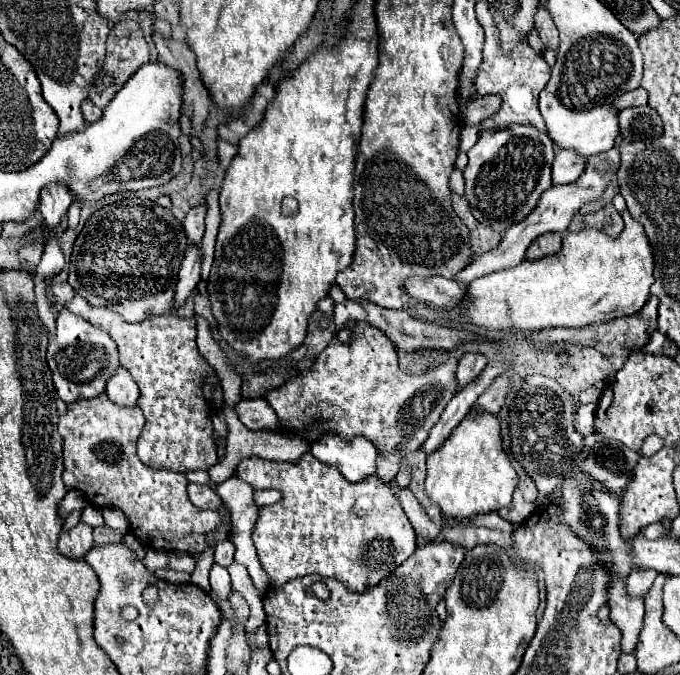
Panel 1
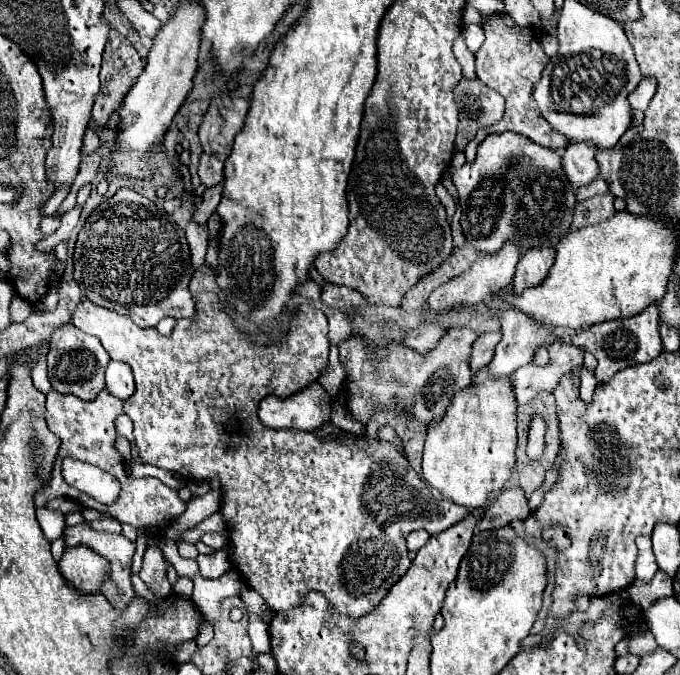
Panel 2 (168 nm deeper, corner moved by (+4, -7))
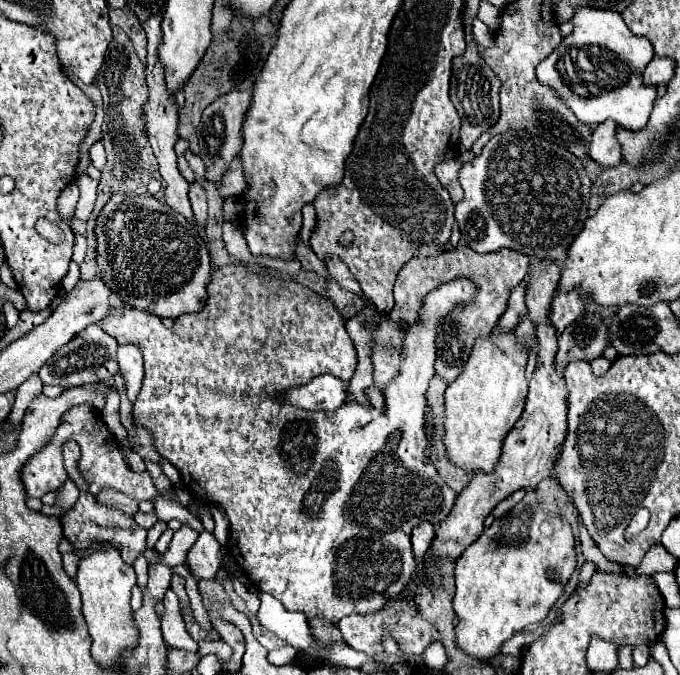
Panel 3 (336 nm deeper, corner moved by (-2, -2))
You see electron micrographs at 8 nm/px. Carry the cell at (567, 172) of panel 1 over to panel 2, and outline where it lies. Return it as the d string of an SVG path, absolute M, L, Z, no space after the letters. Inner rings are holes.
M574 142L562 152L564 170L574 186L584 186L592 182L600 172L596 172L596 146L592 142Z

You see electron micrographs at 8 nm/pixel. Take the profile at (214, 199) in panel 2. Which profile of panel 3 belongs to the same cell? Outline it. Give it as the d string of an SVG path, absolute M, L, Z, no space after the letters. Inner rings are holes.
M236 157L230 163L228 171L224 173L218 193L220 193L222 199L228 199L228 197L234 197L234 195L240 195L244 189L246 189L246 181L244 181L244 173L242 173L242 163Z

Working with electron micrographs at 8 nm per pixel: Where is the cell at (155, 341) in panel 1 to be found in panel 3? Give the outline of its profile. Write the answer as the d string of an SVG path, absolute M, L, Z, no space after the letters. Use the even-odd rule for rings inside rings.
M226 265L226 267L214 269L212 279L210 279L206 289L208 289L208 299L206 299L204 309L200 313L180 315L172 329L166 329L156 315L150 315L150 313L138 311L138 309L130 309L130 307L116 307L116 305L112 305L108 311L108 317L104 317L104 321L98 323L108 335L112 335L116 339L119 346L132 343L144 355L144 371L146 373L144 373L140 395L134 403L134 421L152 435L154 449L160 453L160 457L168 459L180 471L184 485L190 489L190 493L194 497L198 497L206 503L220 503L226 509L228 519L230 519L230 537L228 537L228 545L226 545L228 555L248 575L248 579L254 581L254 585L260 591L274 595L278 601L282 601L282 605L288 611L302 611L306 617L324 615L332 623L338 623L342 617L352 615L352 613L364 615L364 613L376 613L376 611L384 609L384 605L392 597L400 595L408 587L408 583L412 581L412 577L416 573L416 561L414 561L414 553L412 553L412 545L410 545L412 527L420 525L424 521L430 521L430 523L444 521L448 517L448 513L452 511L452 505L458 497L456 491L452 491L446 483L436 481L436 477L440 477L440 475L436 473L436 469L432 467L432 463L424 455L424 449L426 449L426 433L424 433L426 399L424 399L424 393L428 389L428 381L434 377L434 359L436 359L436 345L434 343L436 343L438 325L458 305L472 303L472 299L476 297L478 285L466 277L460 277L460 279L454 279L454 281L440 285L438 289L430 291L424 297L422 309L418 313L420 315L418 323L410 325L408 331L404 333L400 377L396 377L394 381L390 381L384 387L386 413L378 411L372 405L362 406L354 401L347 401L338 411L334 411L334 415L308 413L308 411L296 409L292 405L280 405L276 401L276 395L282 389L304 385L304 383L314 379L316 375L330 373L330 375L338 375L340 379L350 379L350 373L354 373L356 351L354 351L352 339L346 333L344 319L338 315L338 311L334 309L330 299L316 295L314 291L302 287L296 281L278 281L276 283L276 279L268 279L268 277L260 279L260 275L248 271L244 265Z

